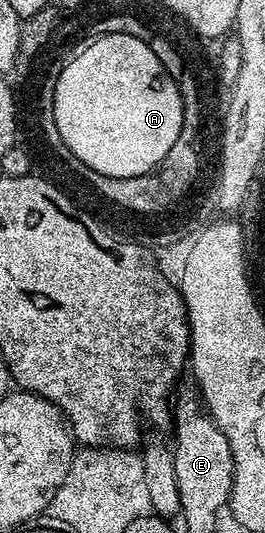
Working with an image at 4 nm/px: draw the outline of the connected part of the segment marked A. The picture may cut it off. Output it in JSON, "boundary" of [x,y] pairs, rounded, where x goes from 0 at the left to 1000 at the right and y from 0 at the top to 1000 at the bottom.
{"boundary":[[[517,64],[374,66],[249,120],[208,163],[211,240],[245,272],[362,325],[423,334],[509,334],[585,319],[675,255],[668,193],[687,188],[660,143],[634,139],[562,79]]]}

